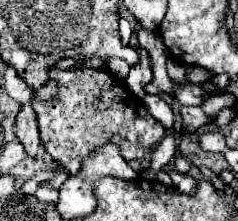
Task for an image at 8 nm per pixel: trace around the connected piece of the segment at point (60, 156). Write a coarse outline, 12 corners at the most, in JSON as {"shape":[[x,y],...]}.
{"shape":[[112,71],[52,77],[34,103],[46,153],[76,175],[114,143],[126,161],[152,153],[164,125]]}

